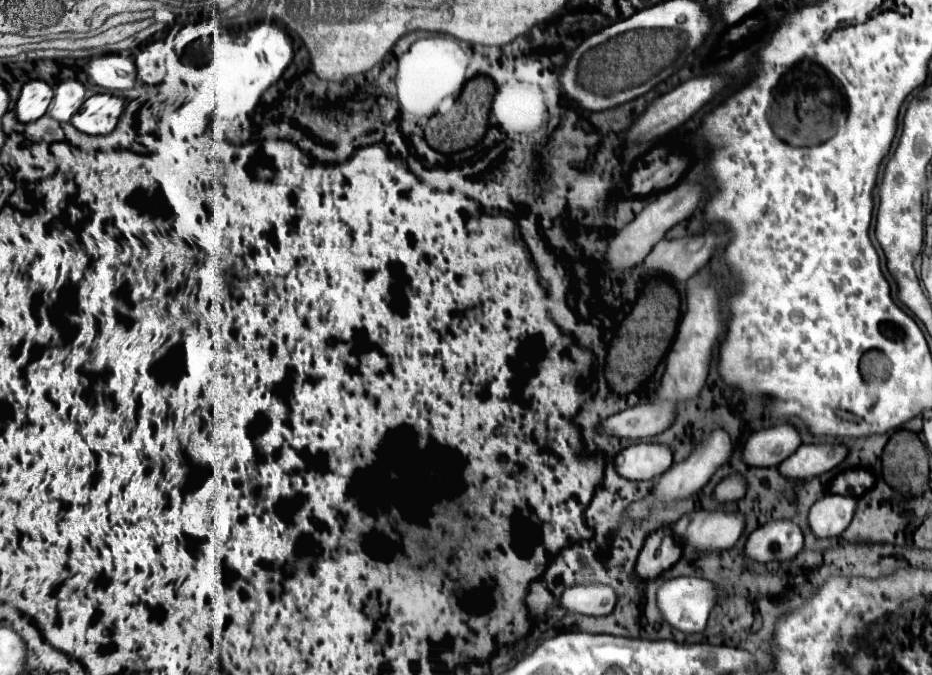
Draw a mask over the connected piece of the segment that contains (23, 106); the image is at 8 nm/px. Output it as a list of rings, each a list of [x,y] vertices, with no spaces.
[[[28,81],[22,91],[20,97],[16,101],[16,119],[20,119],[20,123],[30,123],[40,119],[50,101],[52,101],[52,87],[44,81]]]

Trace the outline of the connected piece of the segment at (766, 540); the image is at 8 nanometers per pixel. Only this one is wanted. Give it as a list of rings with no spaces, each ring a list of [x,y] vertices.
[[[774,521],[750,533],[744,545],[744,557],[754,563],[790,561],[804,545],[802,531],[792,521]]]

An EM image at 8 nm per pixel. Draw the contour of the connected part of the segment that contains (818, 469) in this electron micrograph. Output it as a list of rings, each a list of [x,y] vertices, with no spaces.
[[[800,445],[796,453],[784,459],[778,467],[788,479],[812,479],[834,469],[844,457],[844,445]]]

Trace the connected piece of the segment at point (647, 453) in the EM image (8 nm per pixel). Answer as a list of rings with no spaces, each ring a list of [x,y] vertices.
[[[636,443],[614,457],[618,475],[630,481],[646,481],[662,475],[672,465],[672,451],[660,443]]]

